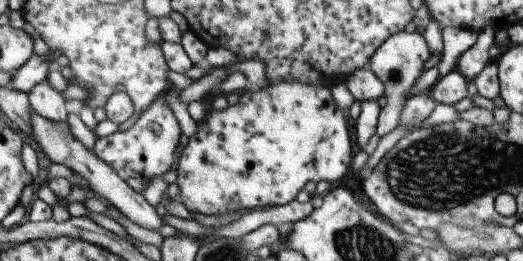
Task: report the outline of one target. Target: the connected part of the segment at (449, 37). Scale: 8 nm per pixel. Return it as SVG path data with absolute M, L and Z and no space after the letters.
M445 26L441 27L443 52L442 59L437 64L439 76L445 77L451 70L456 69L456 63L460 55L475 45L478 32L472 29Z

